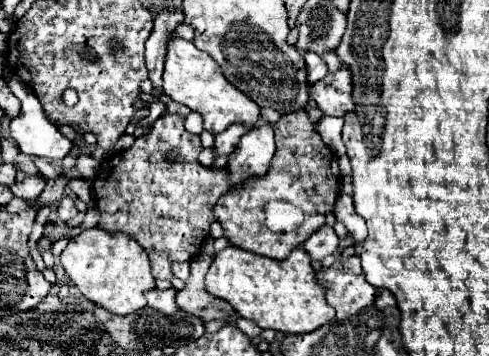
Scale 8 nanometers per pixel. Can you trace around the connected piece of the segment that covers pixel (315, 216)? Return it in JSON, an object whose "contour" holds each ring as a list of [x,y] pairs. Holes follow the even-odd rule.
{"contour":[[[304,110],[284,114],[272,126],[276,134],[276,154],[270,162],[270,170],[262,178],[254,178],[254,182],[246,182],[242,190],[230,190],[224,194],[214,206],[216,222],[224,228],[224,238],[236,248],[250,250],[260,256],[268,256],[274,260],[284,260],[292,252],[292,248],[300,246],[318,226],[326,222],[326,212],[332,212],[334,202],[338,200],[338,162],[332,150],[322,142],[320,134],[314,132],[314,126]],[[270,200],[282,200],[298,206],[304,212],[304,222],[296,232],[270,232],[264,224],[264,204]]]}

